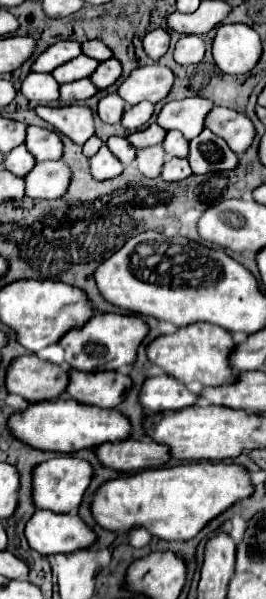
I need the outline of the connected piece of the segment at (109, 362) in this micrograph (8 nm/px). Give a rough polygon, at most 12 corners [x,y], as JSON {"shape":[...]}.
{"shape":[[97,313],[59,345],[73,369],[133,365],[149,333],[139,315]]}

